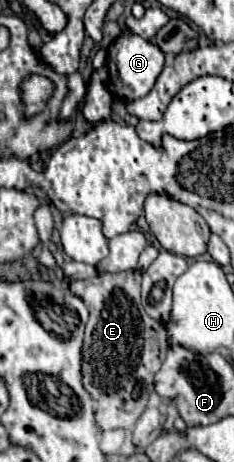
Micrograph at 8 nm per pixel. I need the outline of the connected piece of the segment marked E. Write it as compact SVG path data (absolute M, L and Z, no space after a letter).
M140 271L98 273L84 281L72 281L70 291L90 309L82 347L84 387L96 401L96 421L106 429L132 429L144 413L148 397L154 391L154 375L160 369L160 347L156 333L162 333L158 321L150 321L140 301Z

